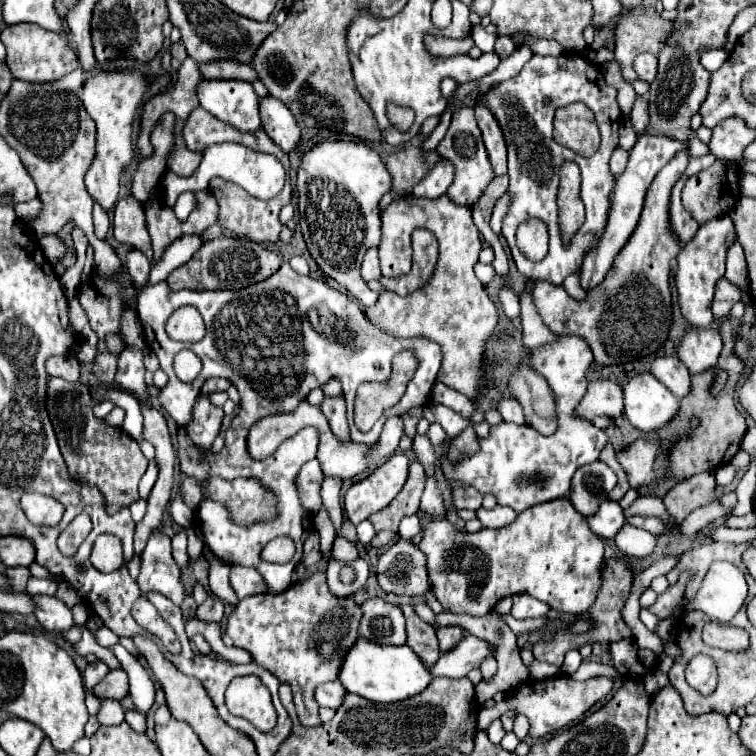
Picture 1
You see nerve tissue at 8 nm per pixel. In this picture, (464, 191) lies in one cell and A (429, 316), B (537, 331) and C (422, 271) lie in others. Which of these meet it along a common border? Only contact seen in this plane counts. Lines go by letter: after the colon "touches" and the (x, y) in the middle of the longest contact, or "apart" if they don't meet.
A: touches (456, 202)
B: apart
C: apart

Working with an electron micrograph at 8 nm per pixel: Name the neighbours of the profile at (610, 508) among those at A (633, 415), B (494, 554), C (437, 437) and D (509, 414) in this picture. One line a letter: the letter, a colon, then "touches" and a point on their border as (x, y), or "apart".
A: apart
B: touches (593, 531)
C: apart
D: apart

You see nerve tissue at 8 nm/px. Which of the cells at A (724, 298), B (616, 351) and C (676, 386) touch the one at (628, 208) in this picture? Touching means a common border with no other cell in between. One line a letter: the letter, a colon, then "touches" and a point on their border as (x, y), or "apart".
A: apart
B: touches (638, 219)
C: apart

